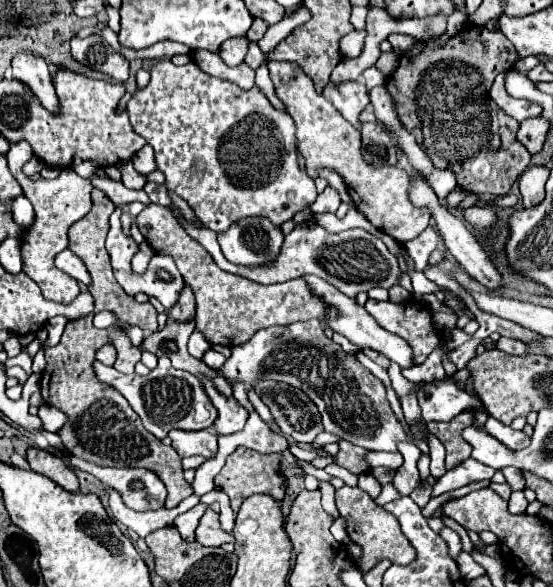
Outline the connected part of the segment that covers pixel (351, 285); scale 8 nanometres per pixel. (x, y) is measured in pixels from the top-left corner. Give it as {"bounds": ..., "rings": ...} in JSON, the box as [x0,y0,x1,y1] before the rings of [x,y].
{"bounds":[143,182,401,296],"rings":[[[147,182],[143,190],[151,198],[151,202],[169,208],[175,214],[175,218],[179,220],[179,224],[183,224],[187,234],[191,238],[195,238],[211,254],[211,258],[217,262],[217,266],[225,272],[249,278],[249,280],[259,282],[259,284],[277,284],[277,282],[287,282],[287,280],[293,280],[293,278],[301,278],[303,274],[315,274],[315,276],[327,280],[329,284],[333,284],[335,288],[339,288],[347,296],[357,296],[359,292],[369,292],[375,286],[391,288],[393,284],[399,282],[401,270],[399,270],[397,258],[387,250],[383,240],[379,240],[377,236],[373,236],[373,234],[369,234],[367,230],[361,230],[361,228],[351,228],[351,230],[345,230],[345,232],[339,232],[339,234],[331,234],[325,228],[321,228],[319,224],[315,224],[313,220],[295,226],[285,236],[285,240],[281,244],[281,252],[275,260],[271,260],[267,264],[261,264],[261,266],[231,264],[231,262],[225,260],[225,256],[223,256],[223,252],[217,244],[215,232],[205,228],[205,226],[195,226],[195,224],[187,222],[183,212],[169,198],[167,188],[163,184]]]}

